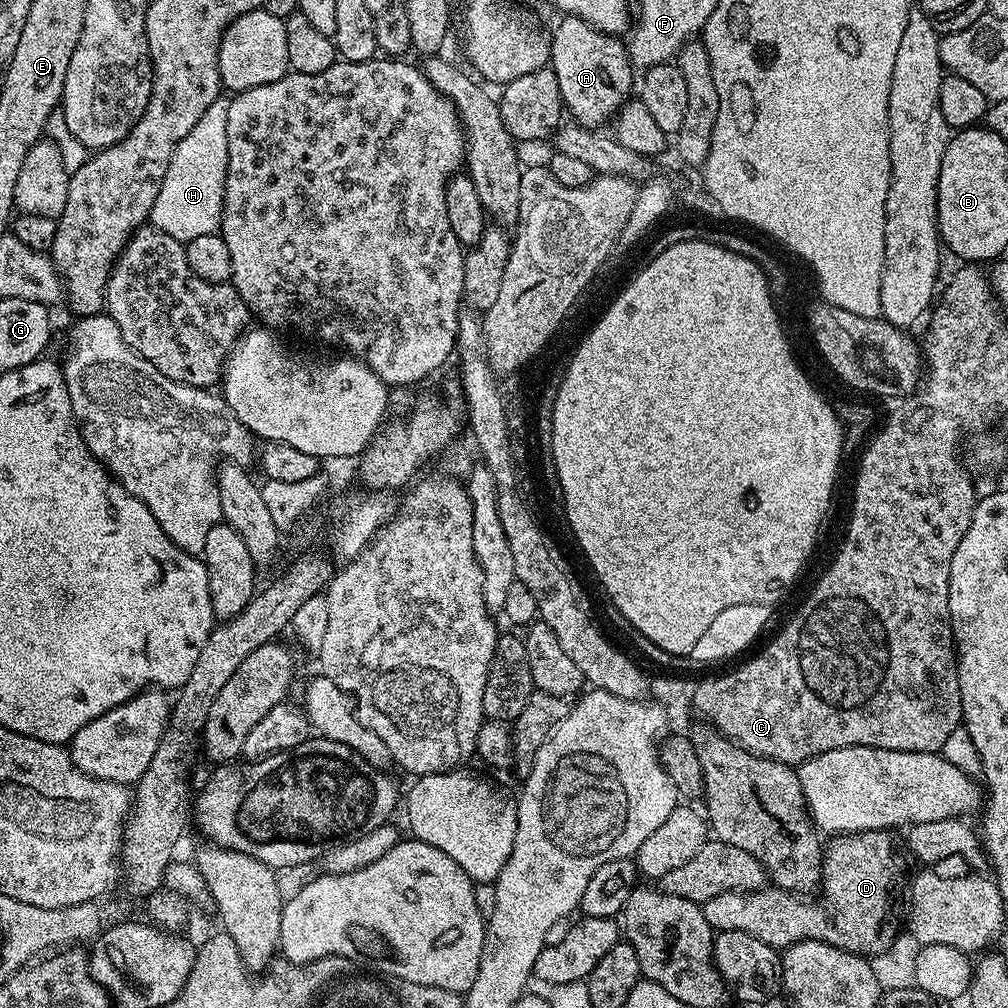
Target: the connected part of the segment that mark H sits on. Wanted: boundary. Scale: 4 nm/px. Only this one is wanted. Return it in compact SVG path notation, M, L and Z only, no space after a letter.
M222 94L198 118L190 134L176 144L162 178L162 190L154 198L151 227L170 234L170 238L187 242L202 238L202 234L217 234L224 213L224 187L228 173L228 143L226 142L226 114L230 99Z

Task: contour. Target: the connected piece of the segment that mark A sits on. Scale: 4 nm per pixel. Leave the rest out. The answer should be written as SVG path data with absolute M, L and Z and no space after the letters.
M565 15L561 20L564 21L562 21L556 29L551 29L550 32L550 39L552 42L552 59L550 61L550 67L552 69L552 73L555 74L555 76L558 78L558 90L560 91L560 98L564 102L567 115L572 115L569 117L571 117L575 123L583 124L585 128L599 129L601 126L604 126L600 124L606 123L607 120L609 123L609 121L615 117L616 113L620 111L620 107L624 105L625 100L629 99L631 92L628 91L630 91L631 88L633 91L634 88L634 80L632 84L632 72L634 73L633 62L628 56L628 50L623 39L614 36L608 36L605 34L605 32L600 32L594 26L590 26L588 23L586 23L586 21L584 21L581 16Z

